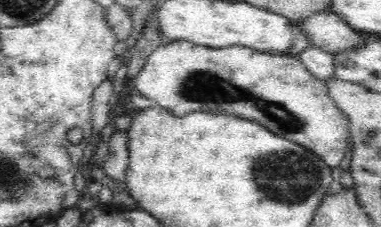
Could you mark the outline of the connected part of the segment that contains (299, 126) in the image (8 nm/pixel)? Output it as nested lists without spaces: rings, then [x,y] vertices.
[[[177,40],[168,44],[162,43],[149,54],[143,69],[133,79],[130,88],[157,106],[170,109],[177,117],[183,117],[185,113],[193,111],[213,111],[251,119],[273,133],[310,149],[331,168],[341,165],[347,140],[350,139],[349,118],[329,96],[328,82],[315,77],[297,56],[262,52],[247,46],[213,49],[195,45],[187,40]]]

